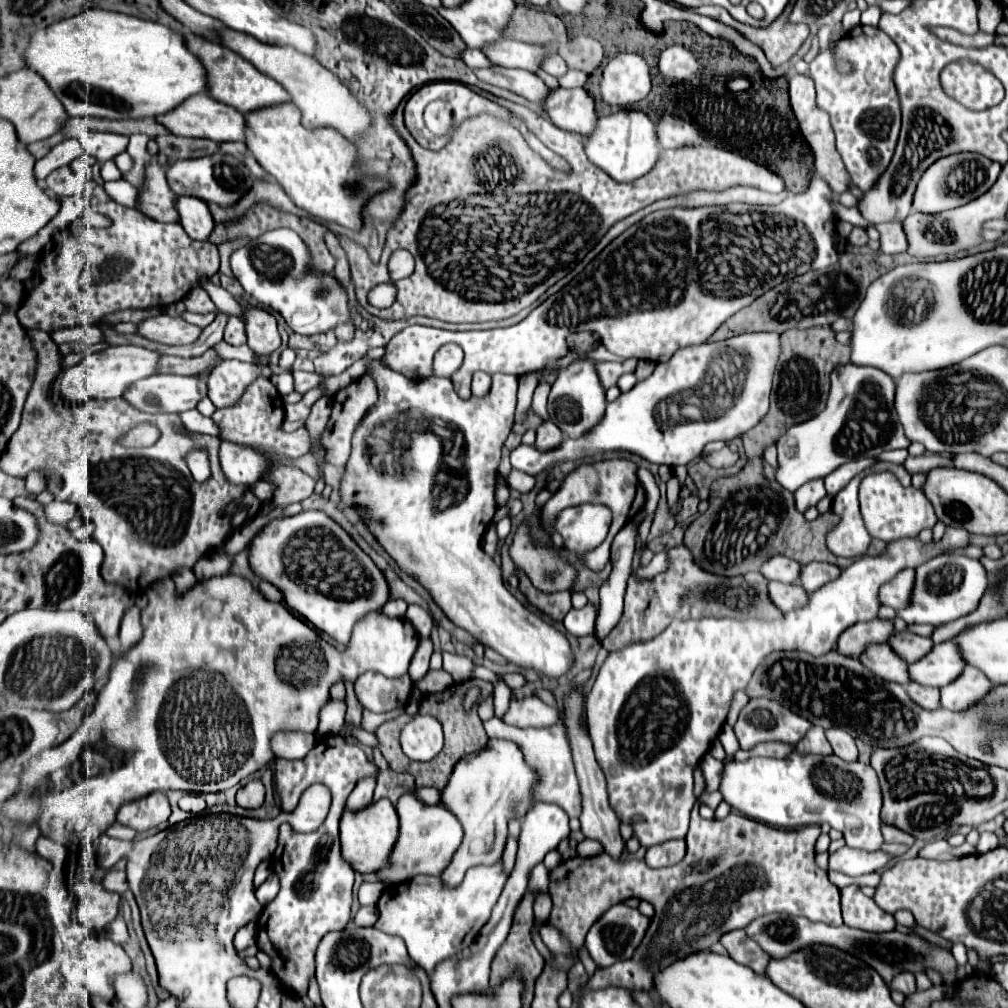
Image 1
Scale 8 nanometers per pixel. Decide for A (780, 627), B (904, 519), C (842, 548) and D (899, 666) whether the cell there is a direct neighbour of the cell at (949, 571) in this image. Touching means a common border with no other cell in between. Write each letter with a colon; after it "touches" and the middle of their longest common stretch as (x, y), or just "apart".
A: touches (931, 559)
B: apart
C: apart
D: apart

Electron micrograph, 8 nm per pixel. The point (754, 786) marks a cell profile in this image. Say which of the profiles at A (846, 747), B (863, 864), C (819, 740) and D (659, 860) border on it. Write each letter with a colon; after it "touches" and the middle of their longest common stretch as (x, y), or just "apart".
A: touches (843, 759)
B: touches (862, 849)
C: touches (812, 754)
D: apart

